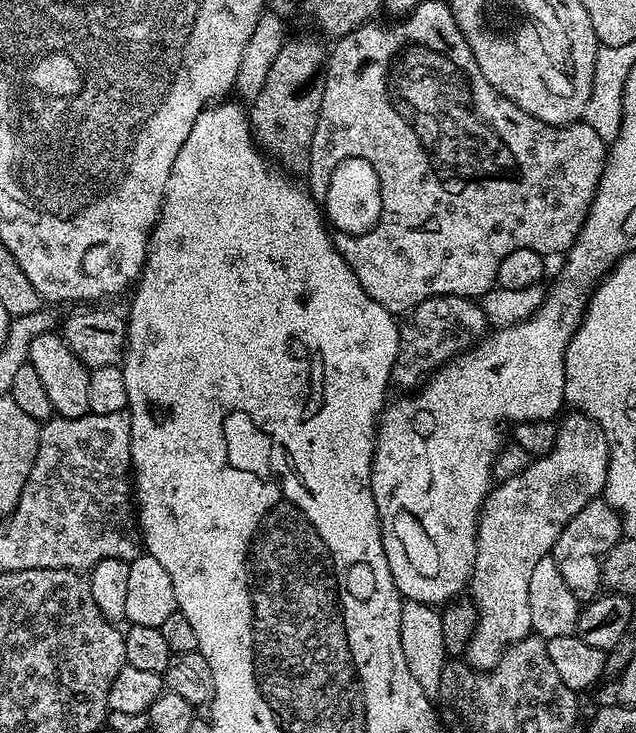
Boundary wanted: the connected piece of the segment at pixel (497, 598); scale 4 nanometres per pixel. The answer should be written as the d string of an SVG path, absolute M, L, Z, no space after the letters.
M583 414L565 415L559 421L557 438L547 455L533 459L529 468L509 478L505 484L497 483L484 499L480 520L476 523L476 557L472 563L470 595L476 604L479 623L469 638L466 663L469 668L487 670L500 661L509 644L526 638L532 632L530 622L530 570L543 556L549 555L558 542L558 534L586 506L597 499L606 486L608 473L608 443L602 430L590 417Z

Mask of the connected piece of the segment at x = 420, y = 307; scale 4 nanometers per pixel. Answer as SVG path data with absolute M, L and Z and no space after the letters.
M431 296L414 305L399 321L398 358L392 367L392 380L408 388L419 376L429 374L471 348L485 335L490 321L475 299L466 296Z

